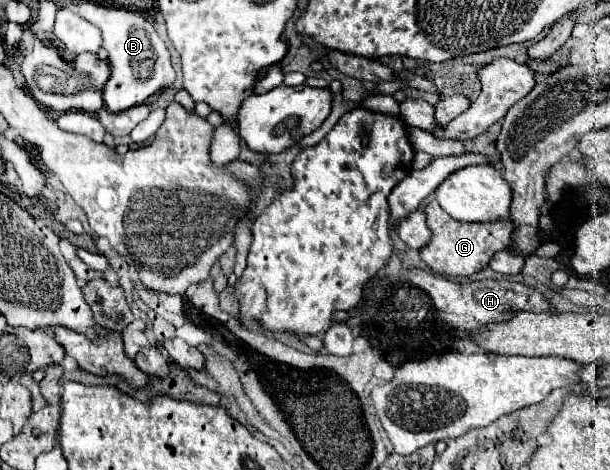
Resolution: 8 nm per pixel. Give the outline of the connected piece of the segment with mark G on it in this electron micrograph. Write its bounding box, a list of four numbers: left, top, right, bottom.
[421,201,513,277]

